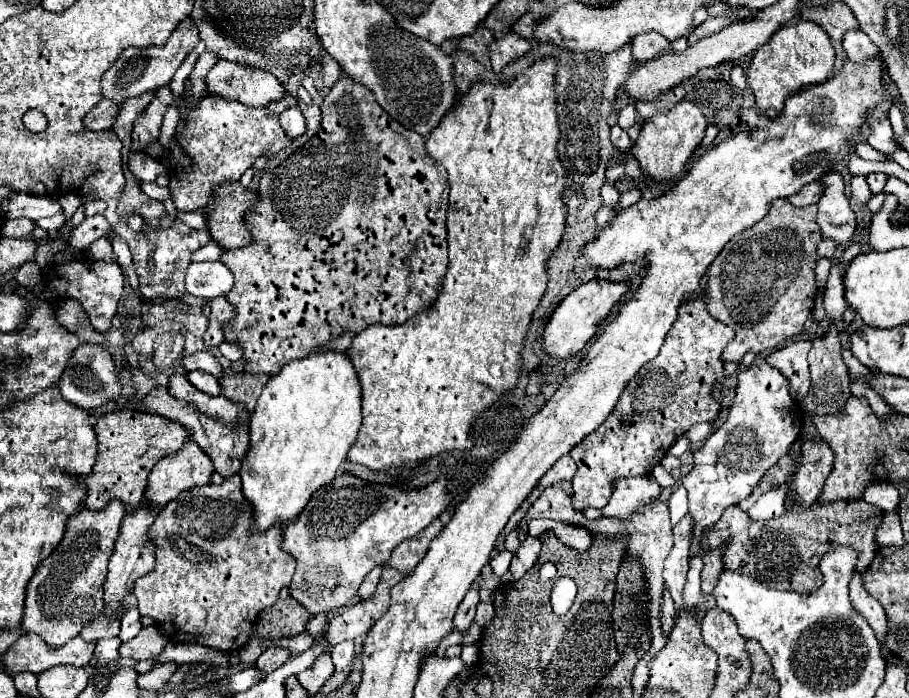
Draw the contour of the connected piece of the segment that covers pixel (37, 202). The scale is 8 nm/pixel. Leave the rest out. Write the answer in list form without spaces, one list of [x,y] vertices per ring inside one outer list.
[[[13,194],[9,196],[7,200],[1,200],[3,204],[3,216],[7,220],[11,218],[19,218],[19,216],[29,216],[33,220],[39,220],[39,218],[45,218],[45,216],[53,216],[57,214],[59,210],[63,210],[59,206],[57,200],[51,200],[51,198],[41,198],[41,196],[27,196],[27,194]]]

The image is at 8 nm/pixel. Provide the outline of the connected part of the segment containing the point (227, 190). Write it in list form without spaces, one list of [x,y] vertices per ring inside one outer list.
[[[221,184],[215,194],[215,206],[207,216],[207,226],[213,234],[213,240],[225,250],[245,248],[253,244],[253,236],[249,236],[249,228],[245,224],[245,216],[255,208],[259,200],[257,192],[243,188],[237,184]]]

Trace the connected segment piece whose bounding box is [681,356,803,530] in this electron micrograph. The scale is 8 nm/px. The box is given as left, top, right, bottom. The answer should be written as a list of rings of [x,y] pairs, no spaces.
[[[757,356],[737,380],[737,394],[727,420],[695,450],[693,470],[681,480],[689,492],[689,514],[703,530],[711,528],[725,508],[751,496],[763,474],[775,466],[799,438],[803,426],[803,412],[789,396],[789,382],[777,368],[771,368],[763,356]]]

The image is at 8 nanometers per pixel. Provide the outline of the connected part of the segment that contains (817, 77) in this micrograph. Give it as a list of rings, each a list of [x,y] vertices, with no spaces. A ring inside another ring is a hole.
[[[801,20],[799,24],[779,28],[773,38],[759,46],[747,70],[749,84],[755,94],[757,106],[765,112],[769,108],[781,112],[785,108],[785,96],[801,92],[813,84],[823,84],[833,74],[835,50],[829,36],[813,22]]]

